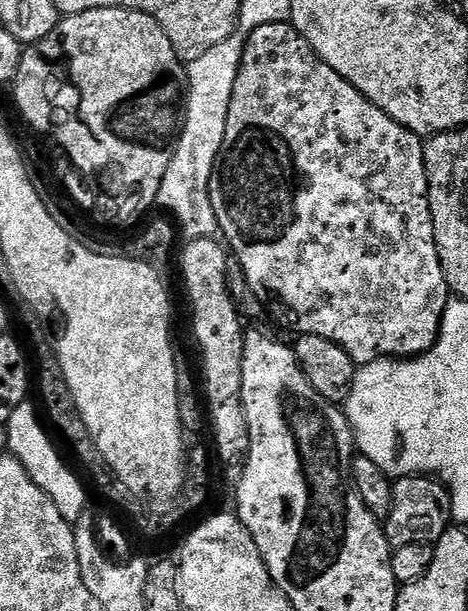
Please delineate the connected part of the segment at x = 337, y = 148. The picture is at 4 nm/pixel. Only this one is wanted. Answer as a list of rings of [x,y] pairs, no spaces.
[[[289,22],[260,25],[260,29],[256,29],[246,38],[242,64],[238,70],[236,85],[232,89],[232,101],[228,105],[224,145],[210,178],[210,196],[212,209],[216,209],[221,238],[243,266],[252,293],[266,305],[274,303],[278,311],[286,307],[286,319],[298,326],[298,335],[324,337],[340,345],[344,353],[348,353],[348,357],[358,365],[375,363],[383,357],[423,355],[425,351],[432,349],[438,339],[446,304],[450,302],[452,292],[446,283],[436,249],[423,140],[392,121],[388,113],[376,109],[376,105],[372,105],[368,97],[364,97],[351,83],[344,81],[344,77],[340,77],[336,69],[325,63]]]

